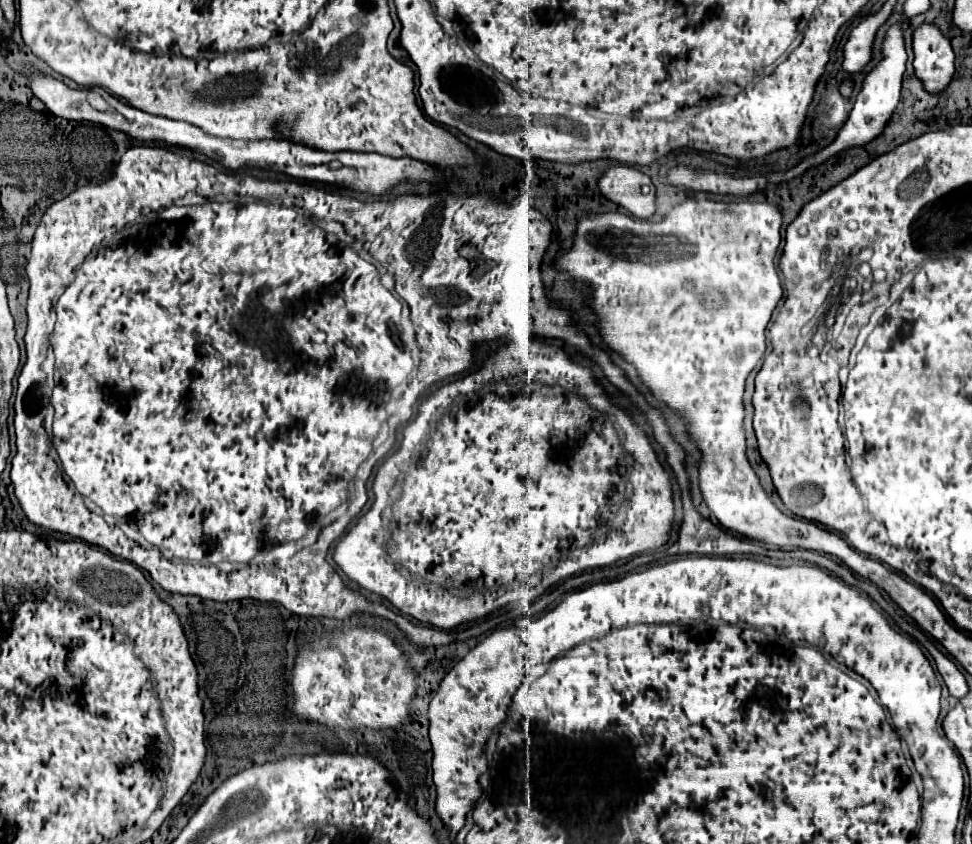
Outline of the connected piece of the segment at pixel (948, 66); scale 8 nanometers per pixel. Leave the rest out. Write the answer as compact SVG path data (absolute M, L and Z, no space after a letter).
M919 25L913 33L915 77L927 93L941 93L949 87L955 73L955 55L949 39L935 25Z

